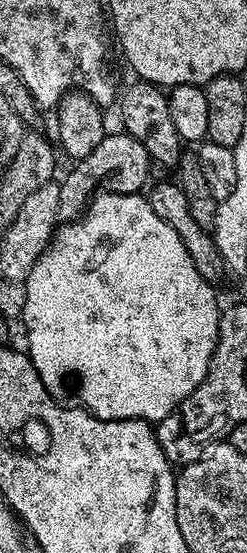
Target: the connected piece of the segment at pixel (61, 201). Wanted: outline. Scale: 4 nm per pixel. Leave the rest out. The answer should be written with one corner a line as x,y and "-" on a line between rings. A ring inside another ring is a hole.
127,133
119,134
105,134
94,153
79,160
73,166
76,168
65,179
59,180
57,220
71,221
80,218
90,200
101,193
135,195
145,190
144,182
148,179
148,167
150,168
146,149
142,149
142,145
138,145
138,141
134,141
134,137

